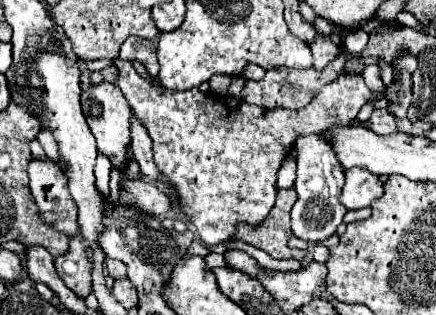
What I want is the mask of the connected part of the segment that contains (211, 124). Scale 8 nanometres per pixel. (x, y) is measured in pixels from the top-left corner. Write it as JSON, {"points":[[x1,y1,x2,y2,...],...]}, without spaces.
{"points":[[115,59,113,67,117,67,119,71,117,87,125,93,133,115,141,121,153,141,153,159,157,167,161,167,161,171,169,175,169,179,173,179,173,187,181,191,181,199,185,199,185,207,189,207,185,215,193,223,191,227,197,231,205,245,219,245,223,241,229,241,235,235,239,223,261,225,275,203,277,171,287,153,293,149,295,141,299,137,331,129,333,125,349,125,371,97,371,91,365,85,361,73,343,73,339,75,339,79,325,85,315,95,315,99,299,111,281,107,265,109,259,105,249,105,245,99,233,95,219,97,211,91,203,95,203,91,199,89,169,91,163,87,159,77,139,75,133,63,123,59]]}

